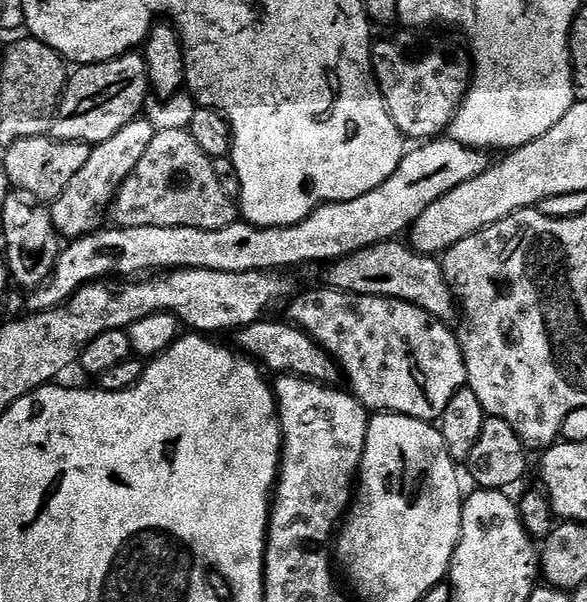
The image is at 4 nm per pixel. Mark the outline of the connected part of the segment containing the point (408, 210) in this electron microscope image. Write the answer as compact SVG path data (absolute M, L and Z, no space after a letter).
M437 138L421 143L413 147L413 150L405 151L402 162L382 186L370 190L370 194L362 194L362 198L354 198L346 202L334 202L333 204L319 204L313 212L302 222L294 226L274 226L273 228L255 228L247 222L237 222L226 226L222 230L198 230L178 226L167 228L166 226L138 226L137 228L109 227L84 236L81 240L73 240L61 251L56 268L52 271L52 277L43 288L37 288L31 293L28 300L29 309L32 312L45 312L47 308L56 308L64 304L80 288L95 280L109 278L136 278L141 274L160 274L165 270L177 268L201 268L202 270L226 270L227 272L271 272L273 270L296 270L303 264L321 264L327 266L333 260L341 260L358 250L366 250L366 246L374 246L378 242L394 240L404 235L411 229L418 218L438 198L444 194L450 194L456 186L462 186L464 182L470 182L472 178L478 178L490 166L489 153L479 148L467 148L451 138Z

